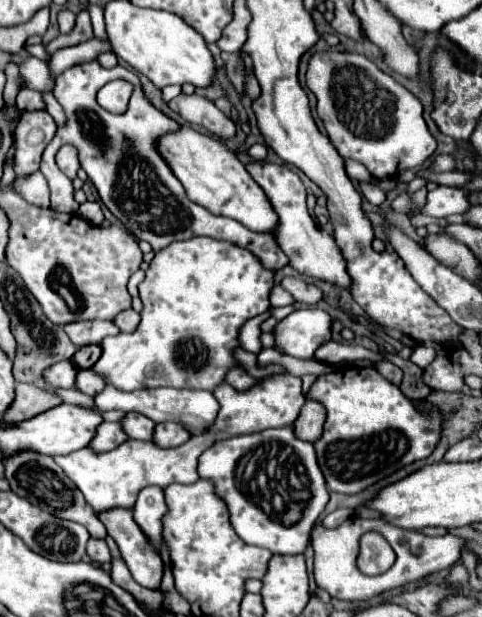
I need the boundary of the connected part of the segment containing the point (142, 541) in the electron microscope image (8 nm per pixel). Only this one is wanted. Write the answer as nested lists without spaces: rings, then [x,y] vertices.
[[[105,510],[99,514],[99,520],[105,524],[107,534],[117,542],[121,558],[131,570],[133,580],[143,588],[159,590],[163,562],[159,554],[153,550],[153,546],[149,546],[141,528],[133,522],[131,510]]]

